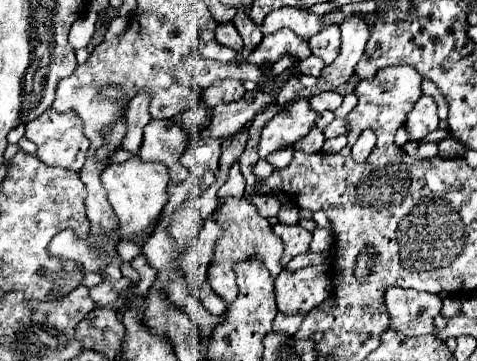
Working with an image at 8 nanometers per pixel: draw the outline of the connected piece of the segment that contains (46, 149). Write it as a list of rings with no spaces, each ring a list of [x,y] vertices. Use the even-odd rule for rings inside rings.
[[[49,108],[37,120],[27,124],[25,136],[33,144],[37,144],[37,158],[49,166],[61,166],[61,168],[79,172],[85,164],[89,140],[85,138],[81,128],[81,118],[75,112],[59,114],[53,108]]]

